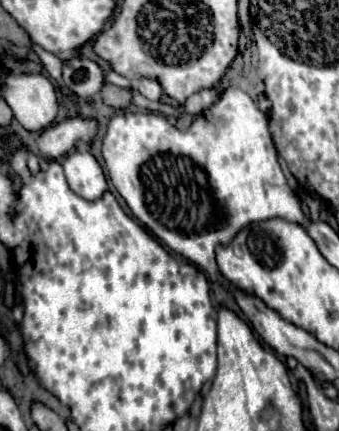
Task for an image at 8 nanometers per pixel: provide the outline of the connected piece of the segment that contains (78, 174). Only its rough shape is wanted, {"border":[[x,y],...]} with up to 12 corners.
{"border":[[89,151],[65,155],[71,191],[99,199],[107,191],[103,169]]}

